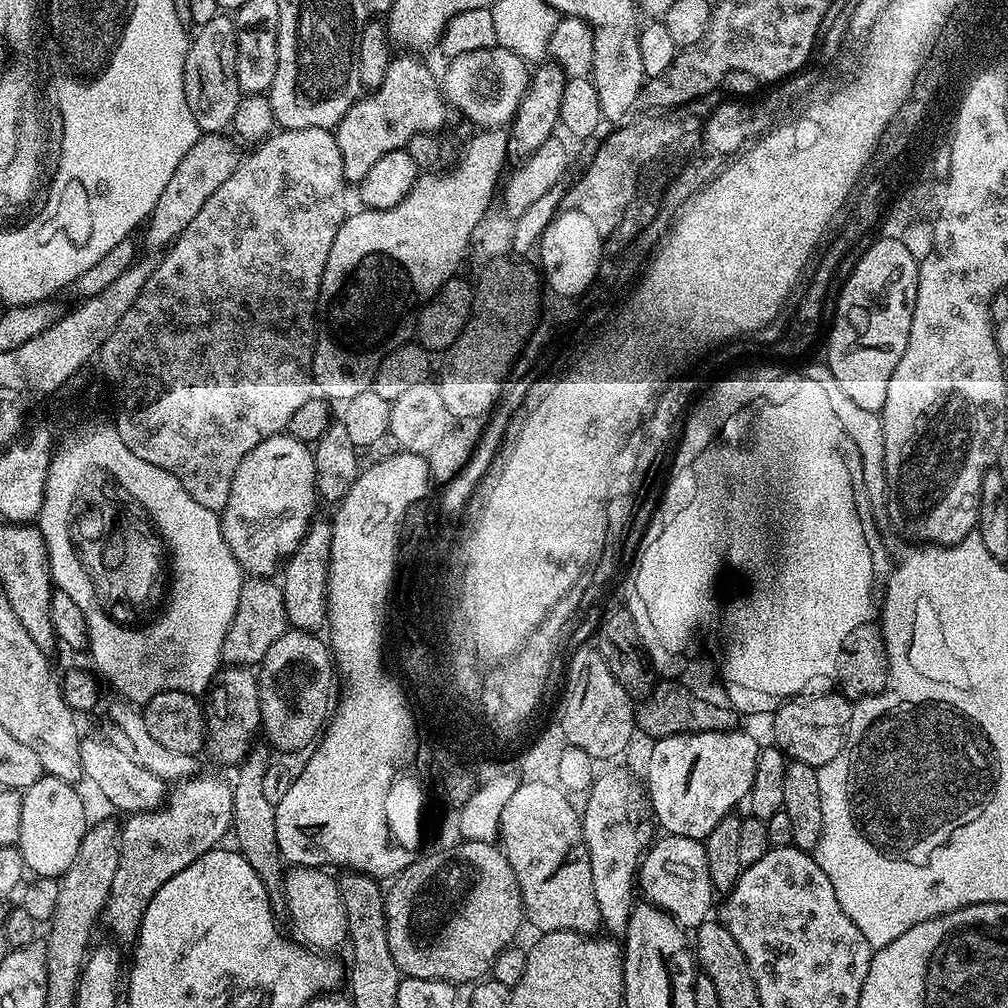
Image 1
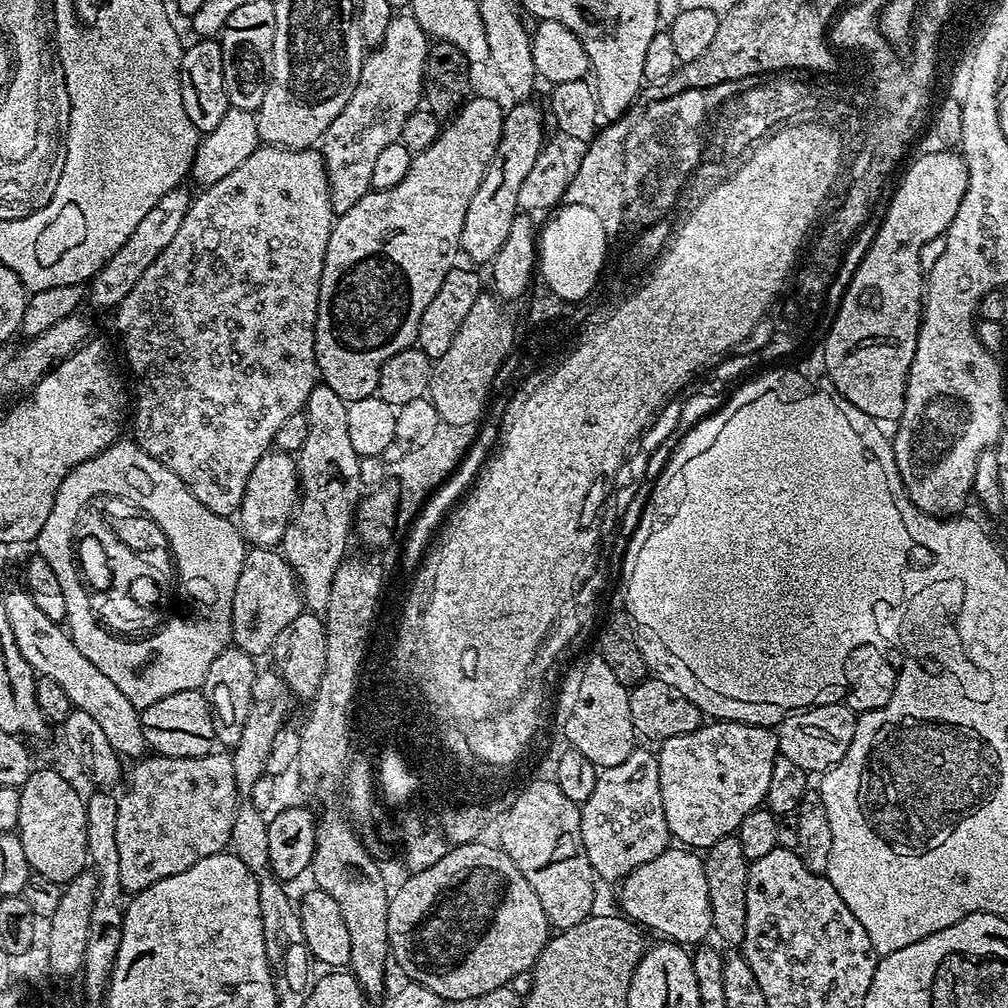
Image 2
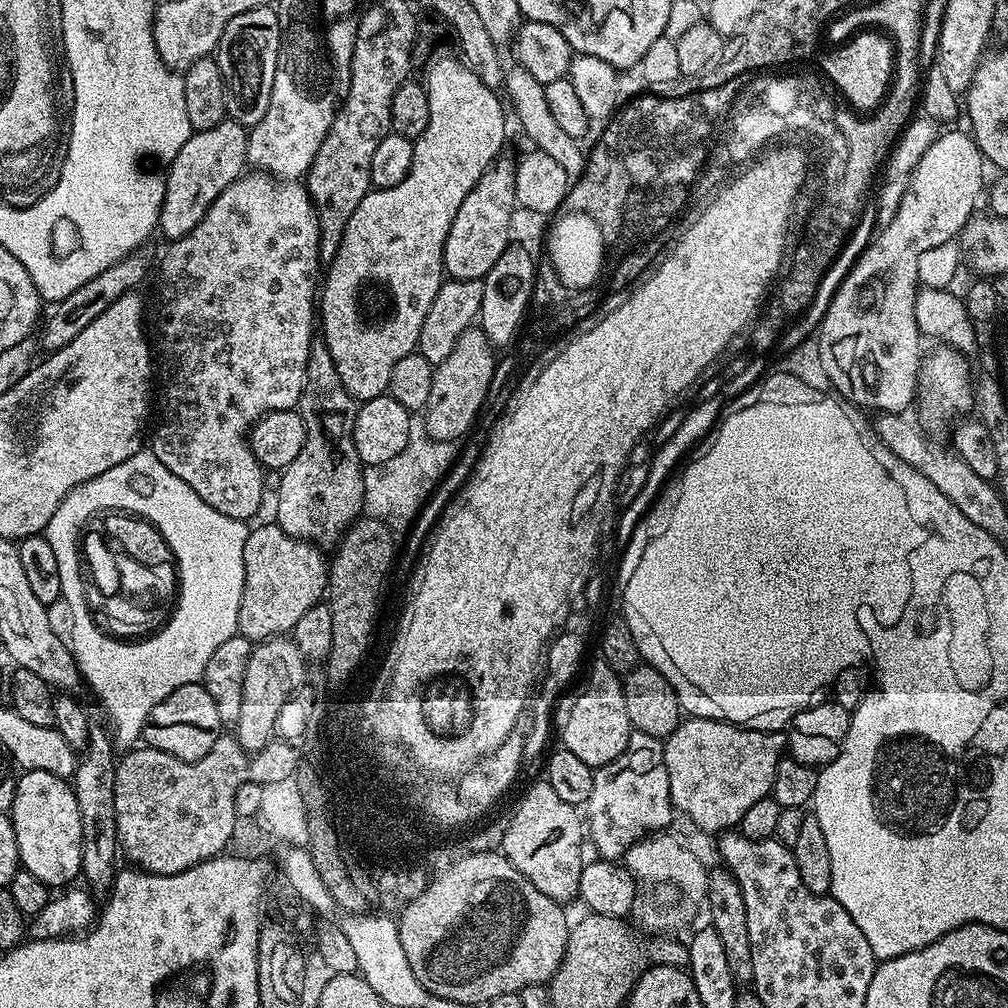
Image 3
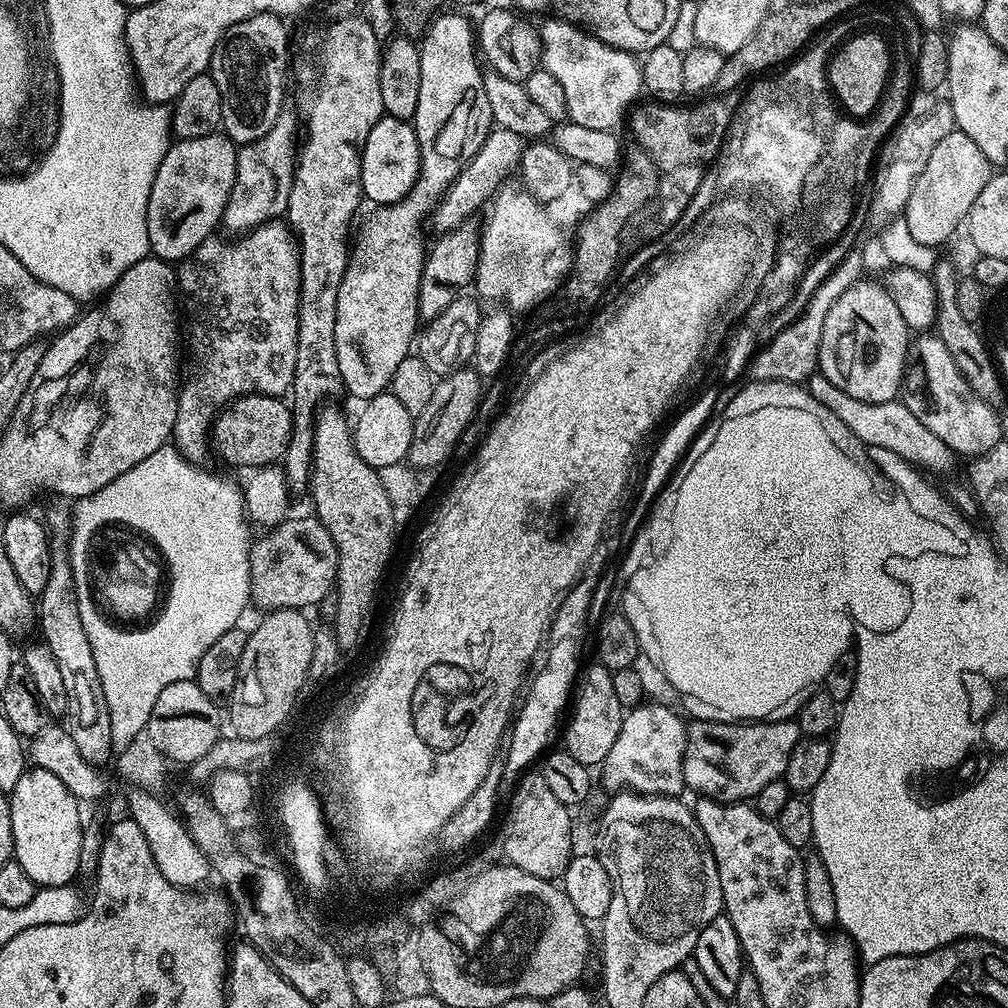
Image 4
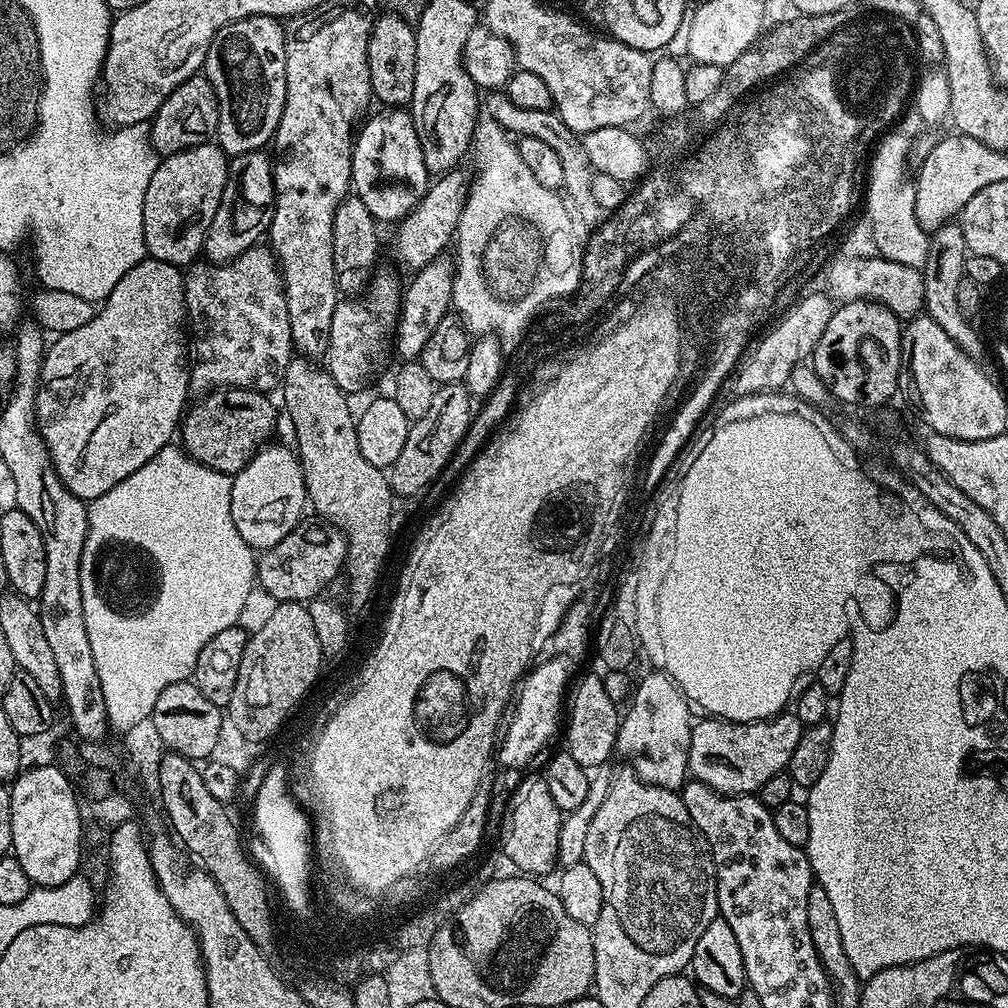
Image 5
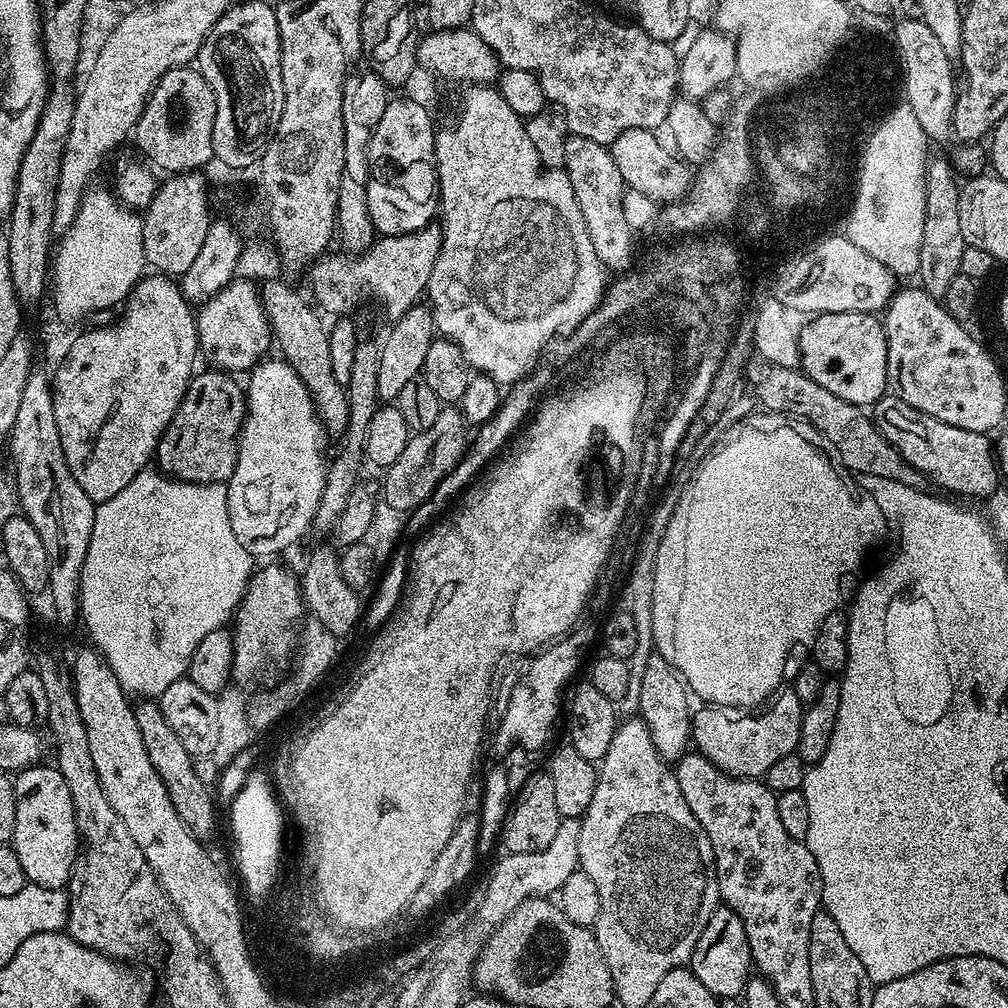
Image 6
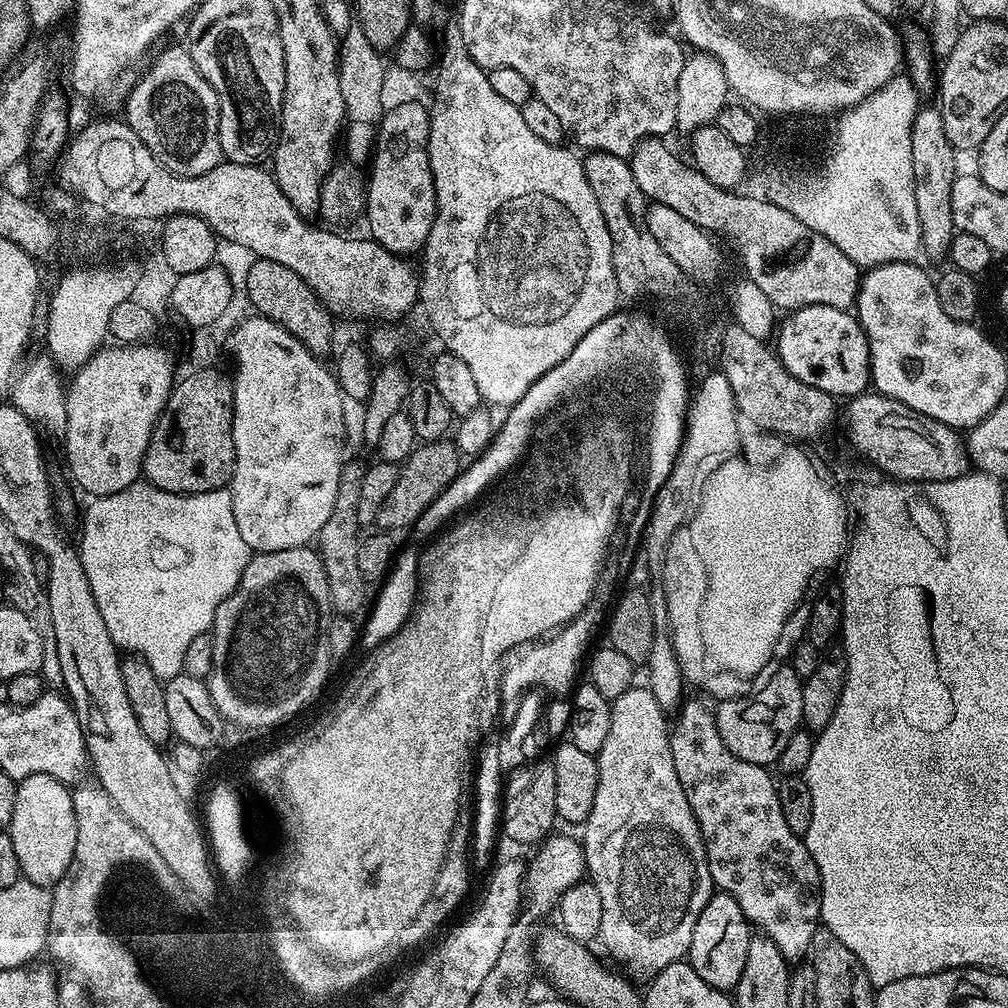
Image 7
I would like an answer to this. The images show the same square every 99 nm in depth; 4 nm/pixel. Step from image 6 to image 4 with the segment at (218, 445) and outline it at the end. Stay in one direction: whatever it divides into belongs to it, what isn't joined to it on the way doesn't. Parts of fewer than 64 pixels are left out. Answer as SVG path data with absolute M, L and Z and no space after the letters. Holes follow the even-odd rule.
M257 394L255 396L242 396L230 404L216 424L216 435L218 434L220 438L220 448L224 451L225 456L230 460L237 460L238 463L245 464L248 470L266 468L283 461L289 455L288 443L292 440L292 412L283 404L284 402L279 396Z

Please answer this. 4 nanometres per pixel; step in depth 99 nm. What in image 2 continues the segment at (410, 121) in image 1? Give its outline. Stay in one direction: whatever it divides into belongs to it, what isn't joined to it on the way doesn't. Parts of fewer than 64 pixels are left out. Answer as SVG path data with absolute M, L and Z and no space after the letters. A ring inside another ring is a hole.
M396 14L390 26L386 26L382 42L365 55L362 74L358 74L358 86L354 86L350 102L346 102L342 114L330 122L322 137L333 213L350 210L354 202L373 191L374 162L378 154L399 141L406 118L413 116L424 100L429 47L430 37L415 18L411 14Z

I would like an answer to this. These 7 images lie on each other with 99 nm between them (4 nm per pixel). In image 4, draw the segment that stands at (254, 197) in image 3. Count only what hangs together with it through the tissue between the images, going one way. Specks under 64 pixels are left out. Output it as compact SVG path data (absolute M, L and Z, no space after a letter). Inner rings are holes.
M267 222L257 224L255 228L245 231L241 240L204 240L185 260L179 261L175 269L175 287L178 296L184 299L184 312L188 315L188 352L192 357L188 360L188 377L183 377L182 387L177 395L177 420L174 431L174 444L177 449L204 448L208 444L208 431L214 428L214 421L222 410L242 396L279 396L283 397L291 389L294 378L294 366L298 362L298 312L300 310L300 250L301 245L287 223Z

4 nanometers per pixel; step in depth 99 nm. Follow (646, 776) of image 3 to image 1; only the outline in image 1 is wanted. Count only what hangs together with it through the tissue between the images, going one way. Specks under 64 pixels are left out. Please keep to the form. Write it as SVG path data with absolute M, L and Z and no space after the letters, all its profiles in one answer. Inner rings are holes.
M616 768L613 772L601 771L597 775L584 802L582 823L586 850L590 854L590 878L594 878L594 899L598 902L600 923L609 937L623 938L638 900L636 891L640 862L654 840L653 814L648 794L641 777L639 780L626 769Z

